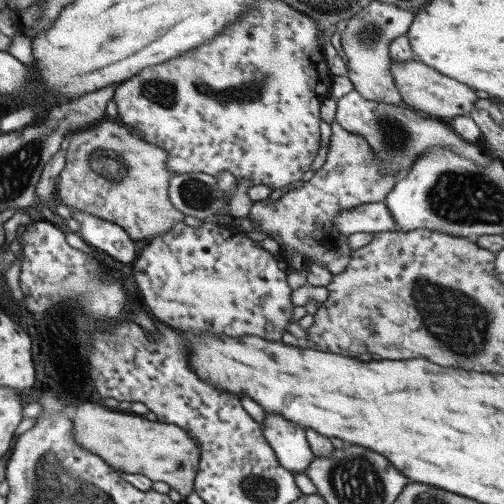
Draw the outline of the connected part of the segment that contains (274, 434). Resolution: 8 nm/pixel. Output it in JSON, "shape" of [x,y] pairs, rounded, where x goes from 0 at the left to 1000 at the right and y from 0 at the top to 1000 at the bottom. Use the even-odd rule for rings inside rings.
{"shape":[[[526,821],[520,847],[522,865],[546,893],[556,921],[581,940],[605,938],[625,901],[603,865],[603,849],[567,837],[552,821]]]}

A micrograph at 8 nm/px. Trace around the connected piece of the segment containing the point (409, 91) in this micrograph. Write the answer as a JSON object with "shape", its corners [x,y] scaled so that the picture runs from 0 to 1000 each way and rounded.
{"shape":[[[825,117],[778,119],[776,149],[784,173],[792,179],[796,198],[819,216],[841,220],[851,230],[889,234],[931,228],[942,216],[942,204],[948,200],[944,179]]]}

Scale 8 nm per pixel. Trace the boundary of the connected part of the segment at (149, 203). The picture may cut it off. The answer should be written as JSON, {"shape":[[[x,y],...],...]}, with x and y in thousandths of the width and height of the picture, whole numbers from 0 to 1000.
{"shape":[[[214,234],[175,258],[139,268],[133,282],[139,292],[131,300],[129,333],[111,369],[113,401],[240,448],[266,478],[306,474],[341,458],[351,440],[365,438],[367,425],[351,417],[335,387],[341,345],[329,333],[335,310],[323,294],[278,278],[234,236]]]}

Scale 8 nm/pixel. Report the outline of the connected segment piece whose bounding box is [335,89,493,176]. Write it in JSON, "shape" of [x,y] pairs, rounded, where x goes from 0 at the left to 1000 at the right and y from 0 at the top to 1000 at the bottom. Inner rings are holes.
{"shape":[[[706,177],[671,196],[669,210],[665,242],[694,266],[710,266],[730,282],[744,306],[742,321],[762,349],[800,347],[841,300],[857,292],[889,292],[956,337],[964,337],[976,321],[976,312],[962,306],[958,296],[950,298],[950,286],[921,280],[881,244],[849,230],[837,234],[821,218],[794,214],[790,208],[726,198]]]}

